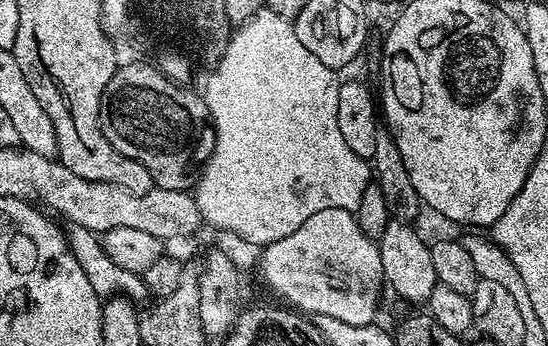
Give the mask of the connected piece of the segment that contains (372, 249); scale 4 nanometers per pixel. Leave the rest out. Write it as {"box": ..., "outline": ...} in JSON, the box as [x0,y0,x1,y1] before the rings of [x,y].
{"box":[261,208,385,326],"outline":[[[327,208],[305,219],[298,231],[286,239],[264,246],[261,273],[266,283],[286,304],[307,315],[327,315],[352,326],[365,326],[376,320],[379,295],[385,283],[380,246],[359,227],[354,214],[343,208]]]}

